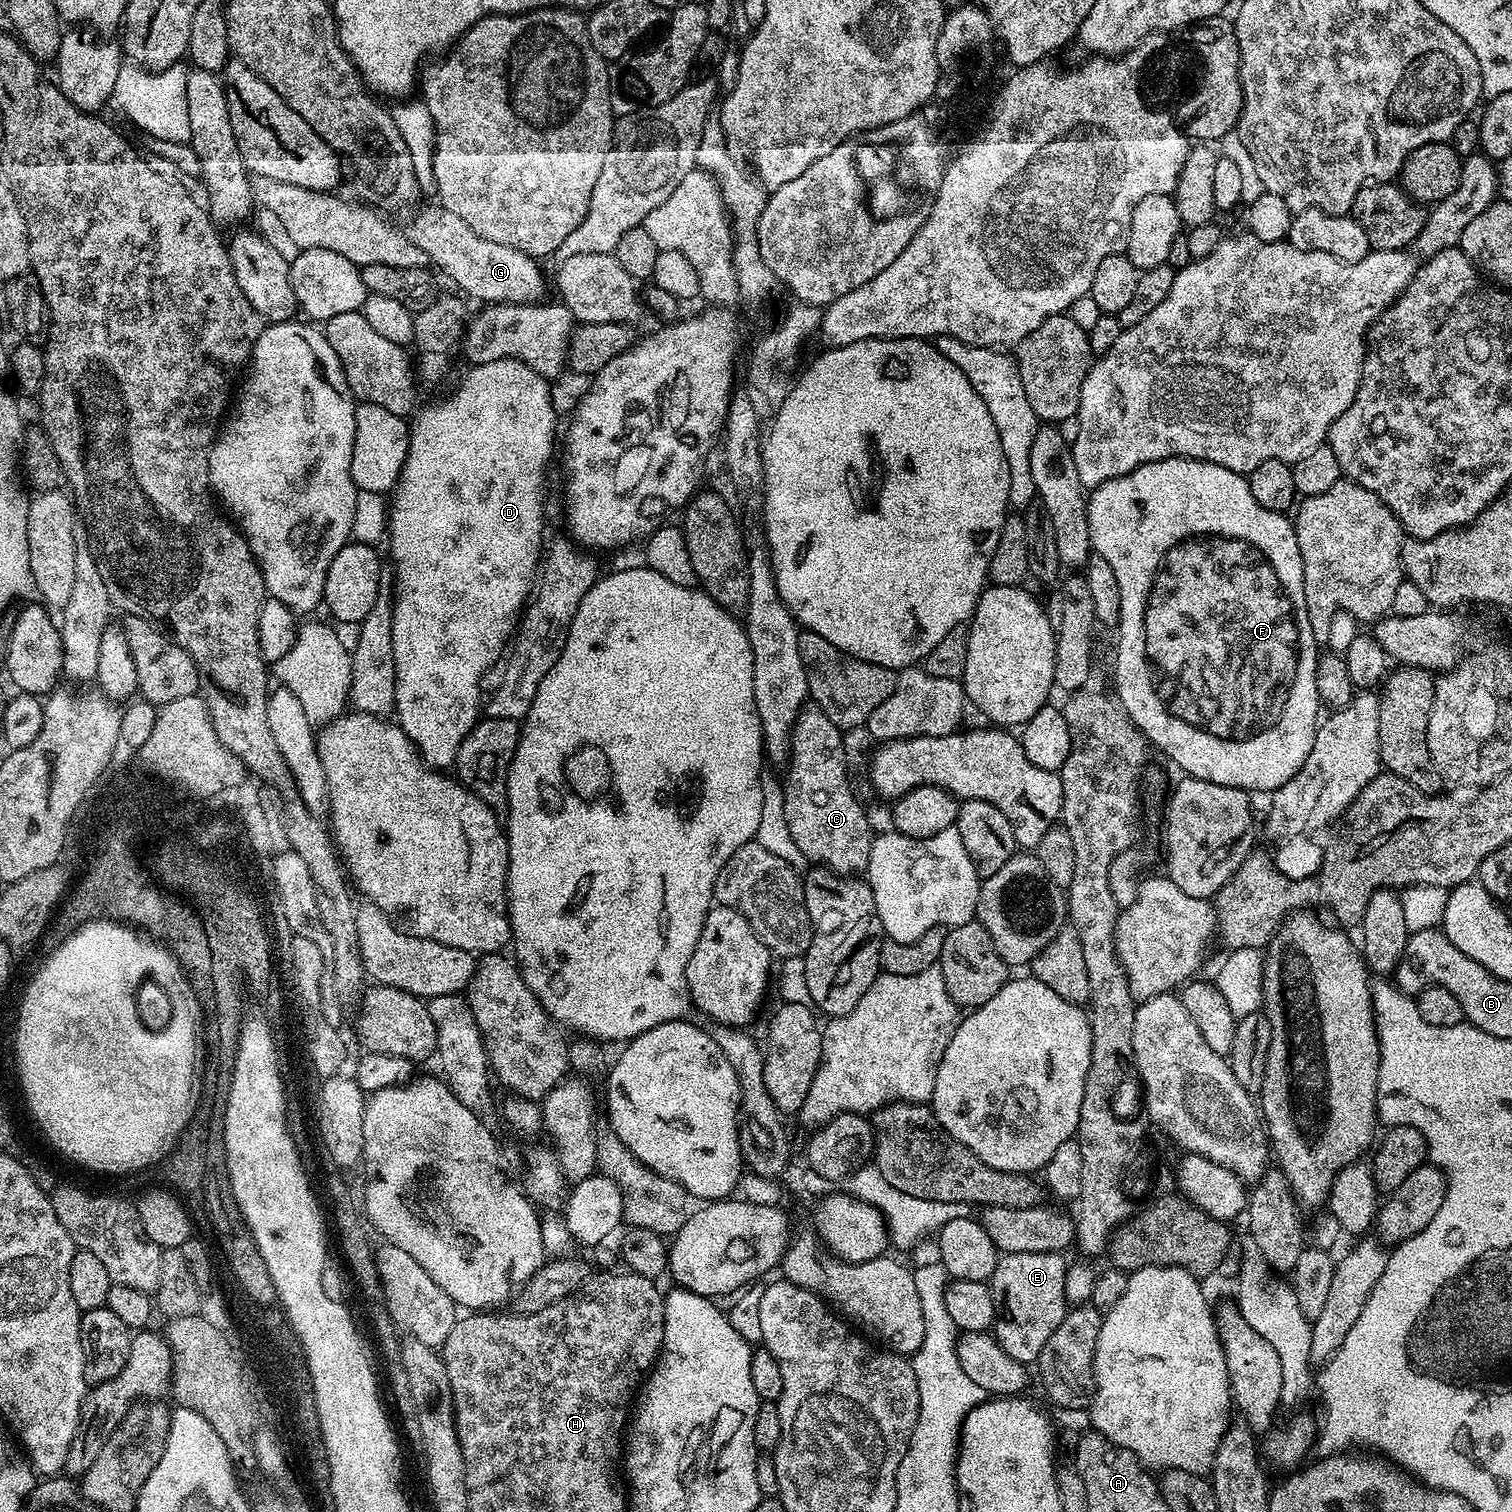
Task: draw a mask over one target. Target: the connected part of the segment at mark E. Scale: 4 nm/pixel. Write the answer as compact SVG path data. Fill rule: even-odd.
M1058 1252L1036 1254L1004 1254L996 1261L990 1281L992 1297L996 1299L996 1340L1018 1362L1032 1366L1039 1361L1042 1346L1050 1342L1050 1334L1058 1330L1058 1322L1070 1307L1066 1298L1067 1259Z

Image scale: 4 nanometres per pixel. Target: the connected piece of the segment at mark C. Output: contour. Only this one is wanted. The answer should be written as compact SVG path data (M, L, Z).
M805 706L800 709L788 747L788 773L782 776L786 822L790 822L790 832L805 861L837 874L856 874L859 868L861 871L868 867L874 831L852 789L852 780L848 777L848 752L840 736L843 736L842 729L830 722L823 708Z

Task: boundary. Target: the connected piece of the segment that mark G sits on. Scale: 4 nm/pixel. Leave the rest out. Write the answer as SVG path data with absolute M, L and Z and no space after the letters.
M432 202L429 208L422 209L413 220L412 225L406 228L406 233L415 246L420 246L426 252L431 263L435 266L437 264L446 275L452 276L453 282L461 288L457 289L469 297L472 295L476 300L488 300L484 302L492 306L534 304L545 299L544 272L536 265L539 264L537 257L527 256L522 254L522 250L514 250L514 246L501 246L498 242L490 242L486 238L474 234L474 230L470 230L470 226L466 226L466 222L462 222L462 218L458 218L458 214L450 214L450 210L441 208L439 203Z

